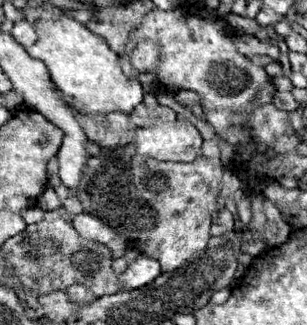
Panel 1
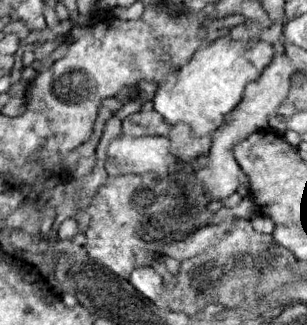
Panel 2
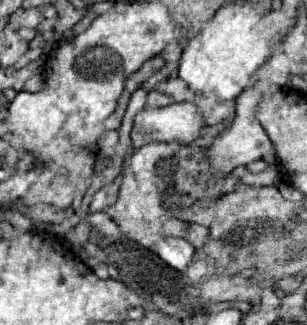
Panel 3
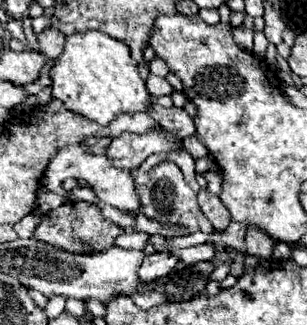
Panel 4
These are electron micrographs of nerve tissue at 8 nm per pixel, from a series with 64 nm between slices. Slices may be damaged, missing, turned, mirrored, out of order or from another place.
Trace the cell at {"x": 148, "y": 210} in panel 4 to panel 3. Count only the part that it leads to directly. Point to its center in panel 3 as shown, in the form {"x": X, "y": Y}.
{"x": 161, "y": 180}

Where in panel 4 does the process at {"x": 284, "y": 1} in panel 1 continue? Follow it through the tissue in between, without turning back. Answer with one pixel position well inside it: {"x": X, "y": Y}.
{"x": 253, "y": 6}

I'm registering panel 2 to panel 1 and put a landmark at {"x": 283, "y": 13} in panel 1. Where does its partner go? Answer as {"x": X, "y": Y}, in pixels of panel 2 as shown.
{"x": 21, "y": 16}

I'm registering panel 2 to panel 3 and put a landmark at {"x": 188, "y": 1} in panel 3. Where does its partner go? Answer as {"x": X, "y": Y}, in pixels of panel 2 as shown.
{"x": 168, "y": 36}

